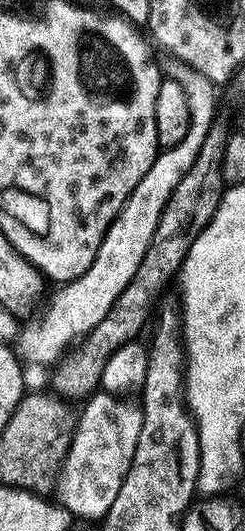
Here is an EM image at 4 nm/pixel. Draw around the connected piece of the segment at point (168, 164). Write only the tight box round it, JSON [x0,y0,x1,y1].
[18,60,217,364]

